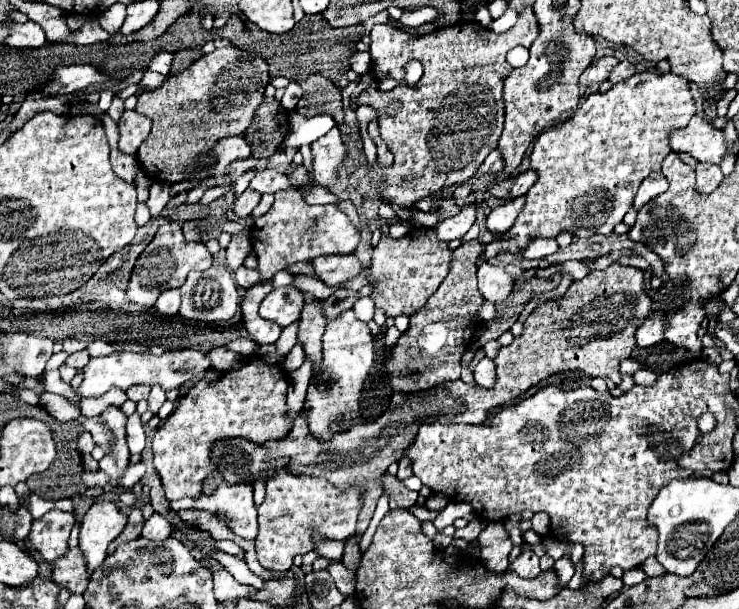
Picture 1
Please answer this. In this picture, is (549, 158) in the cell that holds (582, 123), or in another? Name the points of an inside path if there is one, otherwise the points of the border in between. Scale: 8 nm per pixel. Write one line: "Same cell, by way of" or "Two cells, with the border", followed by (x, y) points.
Same cell, by way of (567, 143)

